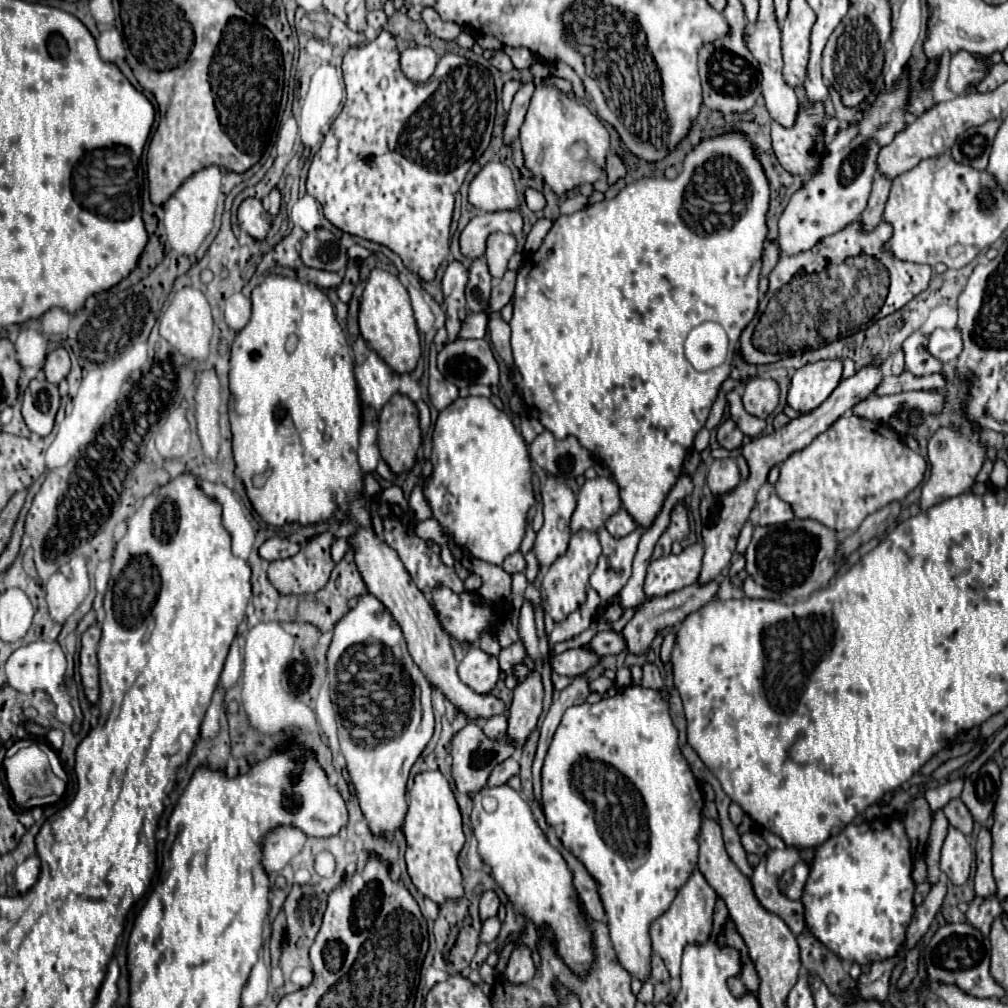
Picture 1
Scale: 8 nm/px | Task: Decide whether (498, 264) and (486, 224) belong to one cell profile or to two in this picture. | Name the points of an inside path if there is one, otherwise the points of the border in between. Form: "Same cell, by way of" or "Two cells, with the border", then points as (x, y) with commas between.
Two cells, with the border (485, 257), (487, 239), (489, 239), (489, 237), (493, 233), (501, 232), (504, 234), (511, 234), (516, 237)

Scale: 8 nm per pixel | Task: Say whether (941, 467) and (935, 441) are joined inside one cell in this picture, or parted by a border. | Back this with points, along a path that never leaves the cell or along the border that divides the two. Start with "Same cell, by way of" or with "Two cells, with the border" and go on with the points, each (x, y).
Same cell, by way of (934, 454)

